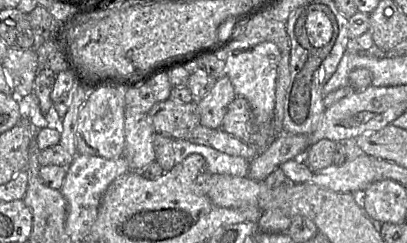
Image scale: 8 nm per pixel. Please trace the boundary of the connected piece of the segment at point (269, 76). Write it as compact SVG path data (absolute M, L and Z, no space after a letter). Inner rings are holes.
M265 41L249 49L226 53L224 59L225 74L229 77L236 96L242 96L249 102L258 125L271 124L275 109L278 64L281 59L278 46Z

